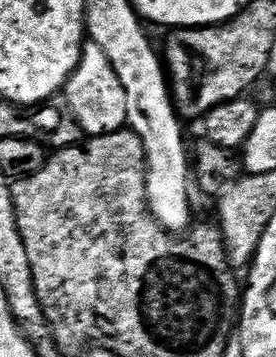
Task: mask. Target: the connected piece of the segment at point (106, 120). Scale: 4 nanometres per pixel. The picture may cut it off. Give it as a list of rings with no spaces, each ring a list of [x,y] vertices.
[[[87,40],[83,44],[80,63],[76,67],[76,71],[72,71],[72,75],[66,81],[65,97],[67,105],[65,108],[70,116],[76,119],[76,123],[81,127],[86,137],[99,137],[100,135],[108,135],[112,131],[127,128],[128,95],[124,95],[124,83],[120,83],[120,75],[116,75],[116,67],[112,67],[108,55],[104,55],[104,50],[95,41]]]

